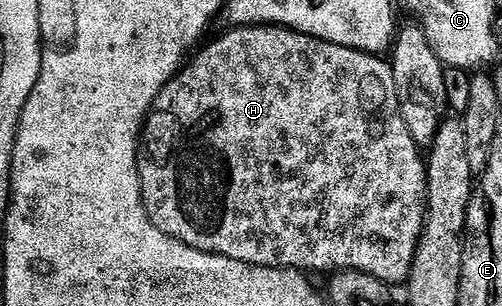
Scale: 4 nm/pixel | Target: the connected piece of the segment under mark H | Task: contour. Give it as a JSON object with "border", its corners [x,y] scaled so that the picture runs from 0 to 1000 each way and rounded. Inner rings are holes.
{"border":[[[546,82],[470,88],[450,108],[454,114],[424,131],[380,209],[375,203],[339,271],[329,275],[321,307],[311,317],[301,359],[293,366],[277,471],[277,588],[285,598],[285,667],[293,686],[293,706],[305,722],[305,735],[313,735],[313,748],[321,748],[321,761],[357,781],[384,814],[406,820],[410,833],[446,833],[506,873],[568,873],[606,892],[622,892],[620,886],[651,886],[649,892],[717,886],[719,892],[735,892],[773,931],[809,928],[819,892],[819,869],[827,853],[827,827],[835,810],[835,781],[843,771],[843,739],[851,722],[851,539],[845,510],[839,503],[839,484],[823,461],[823,448],[799,382],[791,278],[783,265],[783,225],[777,203],[753,176],[735,167],[705,167],[687,147],[663,147],[655,134],[639,134],[631,121],[616,121],[580,101],[574,88]]]}

